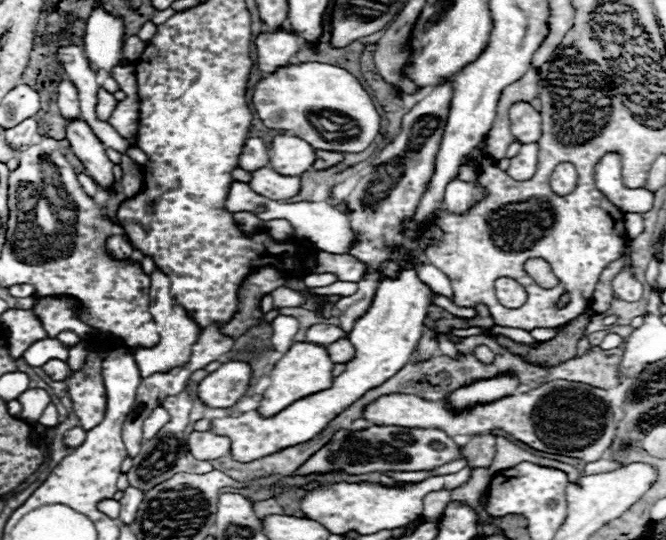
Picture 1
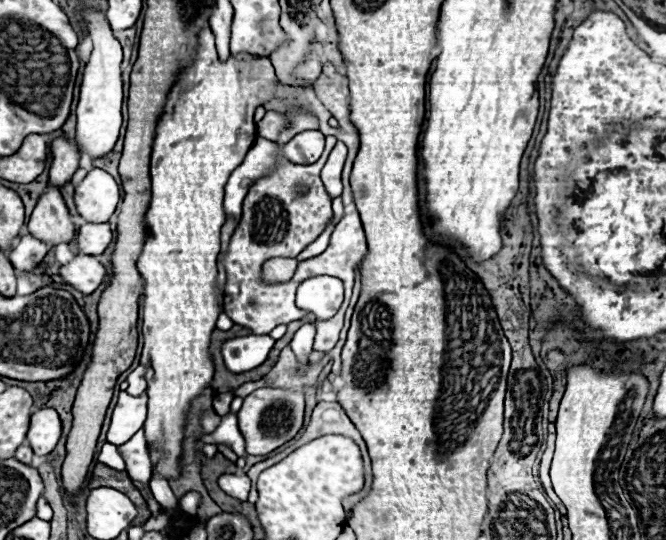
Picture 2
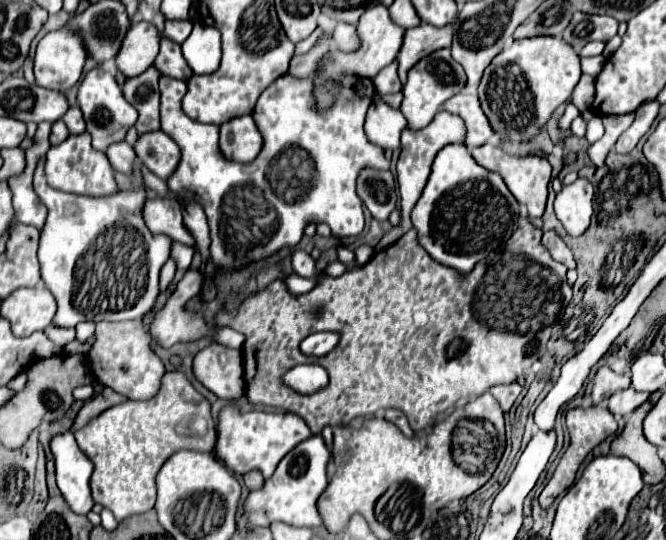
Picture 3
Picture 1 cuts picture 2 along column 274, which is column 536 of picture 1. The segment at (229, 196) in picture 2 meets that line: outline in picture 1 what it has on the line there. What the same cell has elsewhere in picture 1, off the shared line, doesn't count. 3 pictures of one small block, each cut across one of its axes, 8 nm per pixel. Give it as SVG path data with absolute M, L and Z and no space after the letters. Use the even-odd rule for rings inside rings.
M536 142L522 144L520 152L512 158L506 174L518 182L524 182L524 180L530 180L534 176L536 164L538 164L538 144Z

